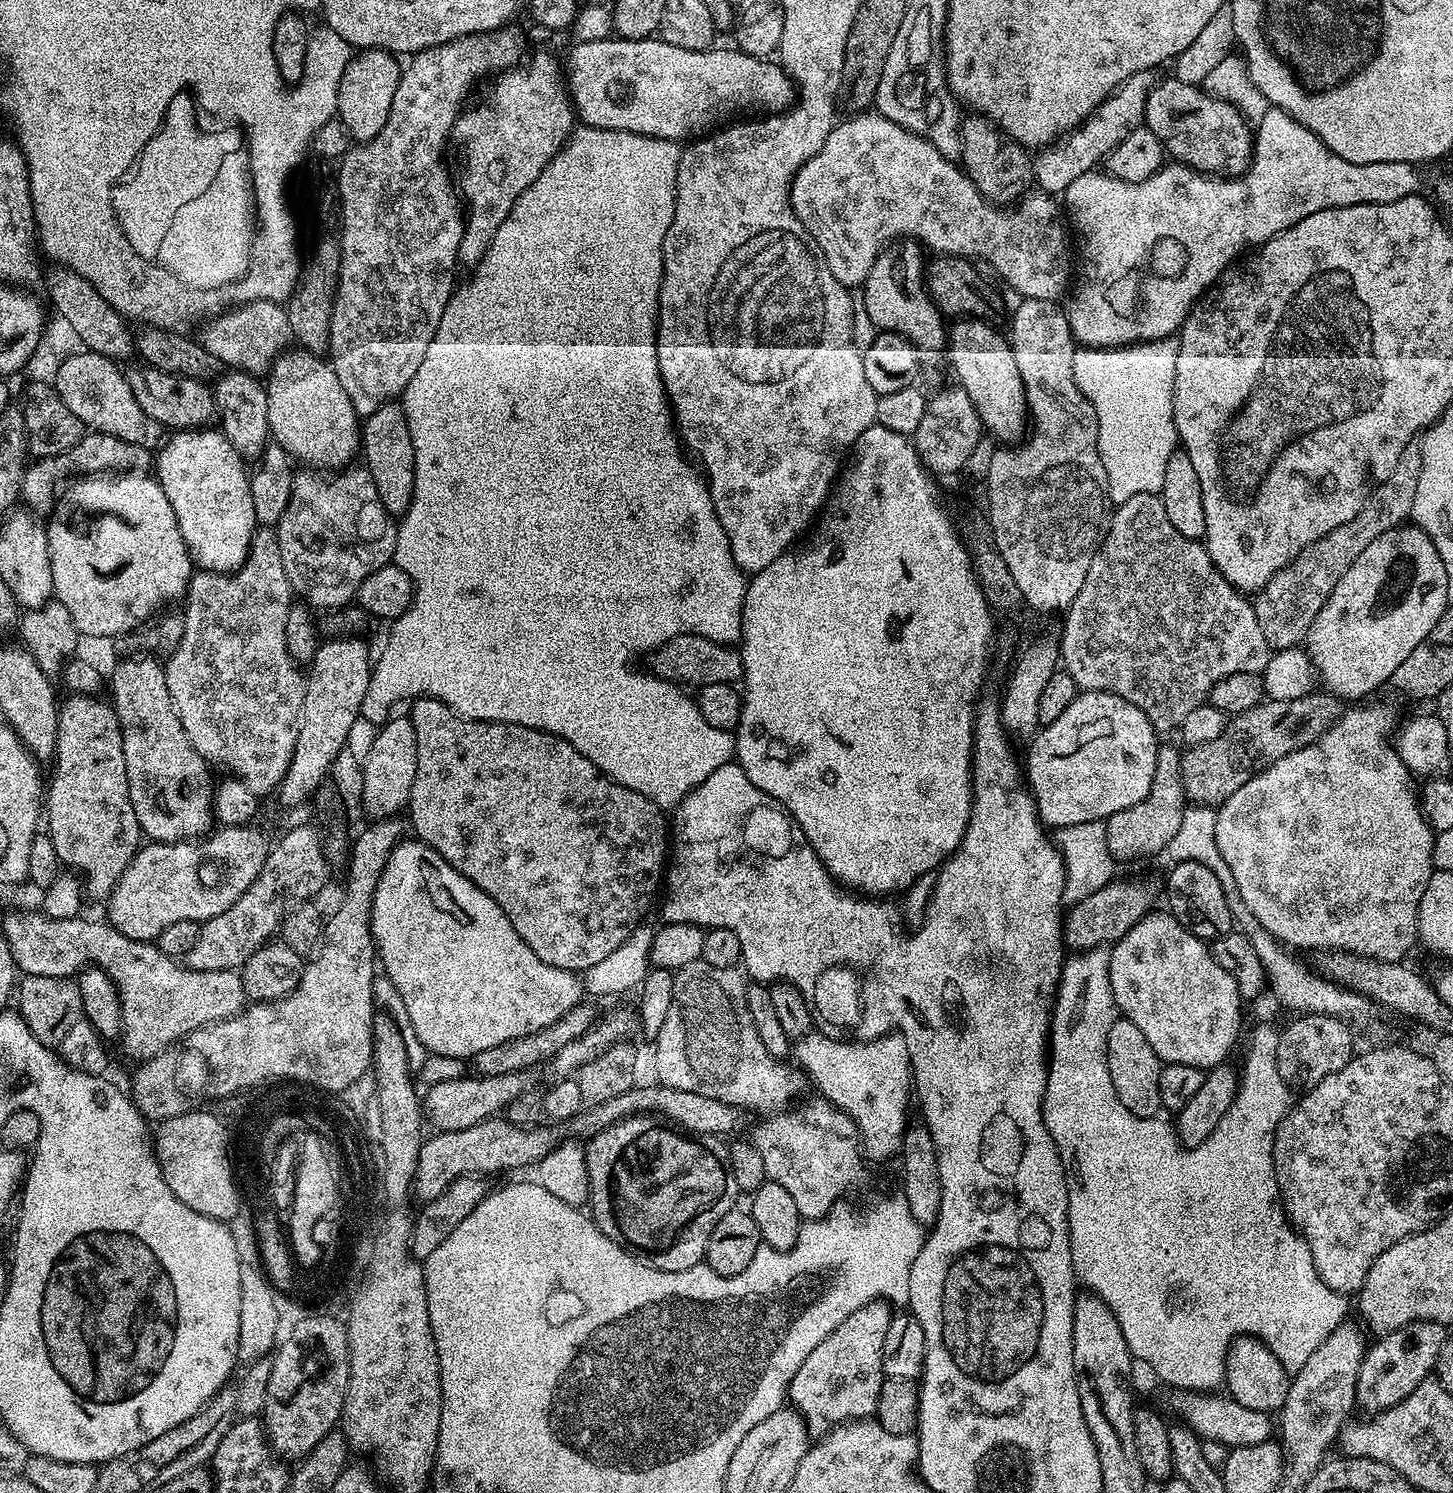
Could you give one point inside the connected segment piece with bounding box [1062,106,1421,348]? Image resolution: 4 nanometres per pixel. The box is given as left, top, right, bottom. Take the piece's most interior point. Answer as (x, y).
(1151, 249)

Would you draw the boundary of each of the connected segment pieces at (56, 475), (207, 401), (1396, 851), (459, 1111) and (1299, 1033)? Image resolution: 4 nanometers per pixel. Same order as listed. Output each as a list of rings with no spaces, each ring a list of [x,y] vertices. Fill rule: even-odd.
[[[89,431],[69,452],[60,456],[50,456],[29,463],[24,470],[24,480],[20,483],[20,495],[29,509],[51,509],[58,499],[58,487],[52,480],[60,480],[63,476],[73,474],[108,474],[113,470],[144,470],[150,464],[149,449],[134,446],[130,442],[122,442],[104,432]]]
[[[151,366],[127,369],[130,390],[134,390],[134,398],[154,422],[158,422],[164,430],[187,430],[203,428],[213,423],[216,416],[216,394],[205,381],[186,378],[178,374],[163,372]]]
[[[1372,702],[1349,707],[1352,709],[1349,712],[1347,709],[1340,719],[1335,720],[1330,730],[1316,739],[1316,743],[1302,746],[1286,754],[1286,758],[1278,758],[1278,762],[1255,773],[1239,790],[1234,790],[1234,794],[1230,794],[1230,798],[1226,798],[1226,802],[1218,808],[1214,838],[1218,842],[1218,850],[1222,850],[1222,858],[1226,858],[1226,872],[1227,875],[1232,875],[1234,890],[1242,894],[1242,902],[1254,910],[1254,918],[1258,918],[1258,922],[1262,922],[1268,933],[1275,936],[1281,944],[1293,949],[1326,948],[1325,950],[1352,952],[1371,959],[1400,962],[1411,950],[1412,943],[1417,943],[1418,940],[1418,910],[1422,894],[1426,894],[1426,886],[1434,871],[1434,830],[1424,816],[1417,789],[1416,792],[1412,789],[1413,773],[1408,771],[1407,765],[1396,752],[1395,743],[1390,739],[1398,724],[1395,710],[1388,704],[1368,703]]]
[[[531,1071],[497,1076],[471,1075],[464,1076],[461,1080],[440,1080],[433,1086],[428,1100],[426,1096],[427,1111],[428,1108],[432,1111],[430,1124],[433,1124],[436,1132],[466,1130],[470,1126],[478,1126],[484,1120],[499,1117],[519,1096],[533,1087]]]
[[[1317,1012],[1300,1014],[1288,1025],[1283,1025],[1278,1038],[1278,1072],[1289,1086],[1289,1089],[1307,1090],[1318,1086],[1326,1074],[1342,1070],[1346,1062],[1354,1055],[1352,1049],[1352,1032],[1347,1023],[1339,1016],[1323,1016]]]

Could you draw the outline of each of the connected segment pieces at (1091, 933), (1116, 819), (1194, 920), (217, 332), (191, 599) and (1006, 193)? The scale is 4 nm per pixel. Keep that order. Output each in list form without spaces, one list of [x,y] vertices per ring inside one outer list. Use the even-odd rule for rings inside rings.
[[[1114,878],[1106,886],[1102,886],[1102,890],[1094,890],[1094,894],[1090,894],[1086,898],[1082,898],[1082,902],[1071,905],[1067,909],[1064,917],[1064,943],[1069,949],[1083,950],[1085,948],[1096,948],[1099,944],[1113,945],[1117,940],[1121,940],[1126,934],[1130,934],[1130,930],[1134,930],[1134,926],[1138,926],[1138,922],[1142,922],[1142,918],[1146,918],[1148,913],[1157,907],[1156,899],[1162,896],[1162,884],[1156,880],[1120,880]]]
[[[1161,743],[1156,750],[1156,769],[1150,794],[1146,794],[1142,802],[1134,802],[1134,806],[1118,810],[1118,814],[1108,817],[1106,842],[1110,846],[1110,854],[1117,861],[1136,860],[1139,856],[1152,856],[1155,852],[1163,853],[1174,834],[1178,834],[1178,826],[1182,826],[1182,814],[1186,807],[1182,760],[1181,749]]]
[[[1185,860],[1173,863],[1173,868],[1168,872],[1168,884],[1166,880],[1166,900],[1168,896],[1167,911],[1176,917],[1178,922],[1182,922],[1182,926],[1186,926],[1186,930],[1190,930],[1198,939],[1205,942],[1211,942],[1225,936],[1228,932],[1233,931],[1232,915],[1230,914],[1229,893],[1224,893],[1224,884],[1220,881],[1221,873],[1217,869],[1210,866],[1204,866],[1202,862],[1186,862]]]
[[[251,300],[245,304],[235,305],[213,315],[204,326],[204,333],[199,333],[198,339],[206,351],[220,359],[221,365],[232,370],[248,372],[251,376],[263,377],[271,369],[272,363],[275,362],[277,356],[289,347],[292,340],[288,309],[283,303],[274,300]]]
[[[268,526],[257,527],[250,542],[248,556],[242,562],[242,566],[236,572],[205,572],[193,571],[192,581],[188,583],[186,603],[182,608],[184,629],[182,630],[182,642],[178,642],[178,650],[167,657],[164,664],[166,674],[166,690],[170,690],[170,698],[174,698],[174,706],[178,710],[178,718],[194,746],[194,750],[209,765],[221,764],[225,773],[231,774],[235,779],[241,780],[258,798],[264,798],[267,792],[275,793],[280,783],[284,781],[284,775],[290,770],[290,762],[294,758],[296,739],[298,738],[298,726],[300,725],[300,711],[304,701],[304,685],[306,676],[298,667],[286,646],[286,618],[290,614],[294,603],[294,593],[290,586],[290,578],[286,578],[286,566],[282,566],[282,554],[278,550],[278,538],[275,531]]]
[[[968,114],[960,125],[960,155],[962,167],[968,177],[976,184],[976,188],[986,199],[997,206],[1012,206],[1017,203],[1033,187],[1032,162],[1024,145],[1004,135],[987,116]]]

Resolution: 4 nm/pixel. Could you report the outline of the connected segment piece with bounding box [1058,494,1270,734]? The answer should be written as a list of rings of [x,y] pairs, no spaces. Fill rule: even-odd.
[[[1134,494],[1134,498],[1126,498],[1113,511],[1112,525],[1108,527],[1106,538],[1094,554],[1094,562],[1090,562],[1090,570],[1086,570],[1086,582],[1082,582],[1082,590],[1078,590],[1078,598],[1063,613],[1064,629],[1058,632],[1060,641],[1060,659],[1063,667],[1071,674],[1077,689],[1086,692],[1109,692],[1142,710],[1146,718],[1150,718],[1152,727],[1157,733],[1164,734],[1171,730],[1179,729],[1180,723],[1199,704],[1209,699],[1211,690],[1222,678],[1239,672],[1263,673],[1268,665],[1270,649],[1266,642],[1266,634],[1262,634],[1262,626],[1258,626],[1256,609],[1250,603],[1249,597],[1239,592],[1224,575],[1214,566],[1207,548],[1198,540],[1186,538],[1186,534],[1178,534],[1166,518],[1166,506],[1157,494]]]

